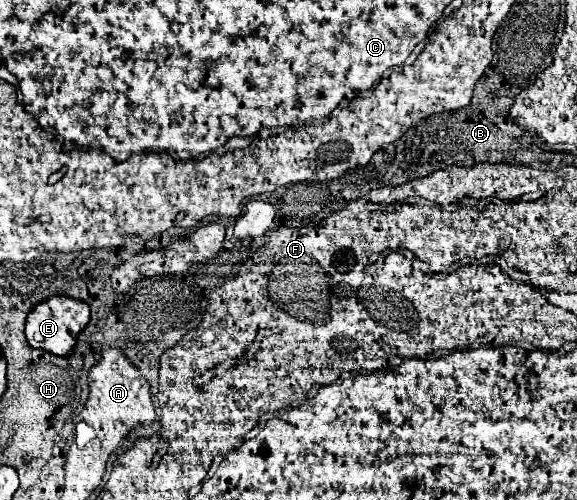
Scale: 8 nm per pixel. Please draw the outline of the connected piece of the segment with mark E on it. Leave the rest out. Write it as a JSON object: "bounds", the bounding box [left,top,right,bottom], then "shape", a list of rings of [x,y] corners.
{"bounds":[26,297,90,357],"shape":[[[50,297],[42,303],[38,303],[28,319],[26,319],[26,339],[30,347],[44,349],[48,353],[54,353],[58,357],[68,357],[74,351],[76,335],[88,325],[90,321],[90,309],[84,301],[72,299],[72,297]]]}

